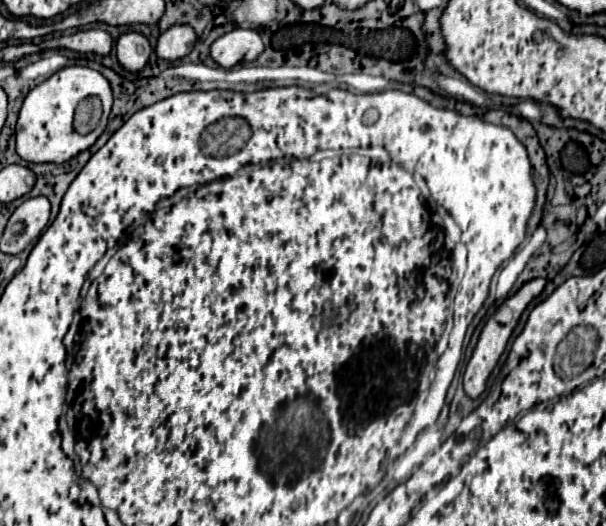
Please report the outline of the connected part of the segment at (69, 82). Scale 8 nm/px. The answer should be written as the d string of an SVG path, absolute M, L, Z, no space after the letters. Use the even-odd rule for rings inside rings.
M84 65L64 67L64 69L56 71L52 77L48 77L46 81L42 81L40 85L36 85L24 99L24 105L20 109L18 123L16 123L16 151L22 159L26 159L30 163L68 161L78 151L88 149L100 137L100 133L104 131L104 125L106 125L106 117L110 115L110 107L112 107L112 87L102 73L98 73L90 67L84 67ZM88 95L96 95L102 99L104 117L94 131L80 135L72 125L72 117L74 117L76 105Z

